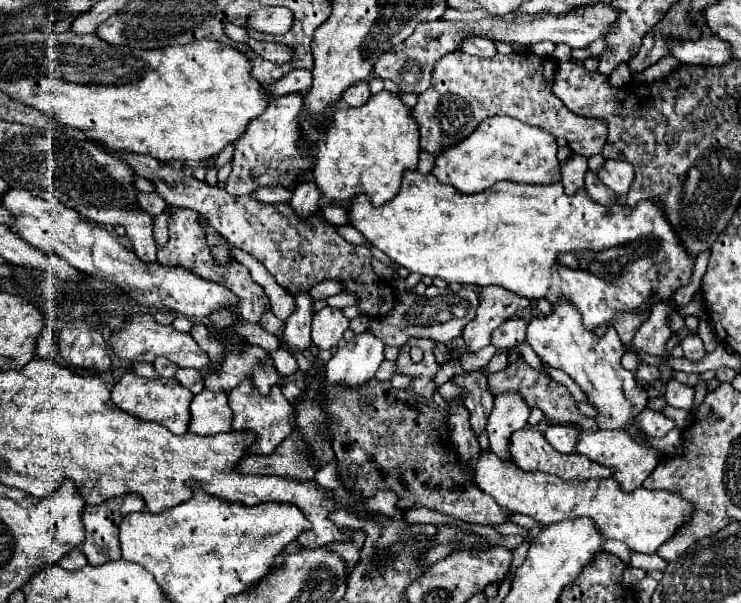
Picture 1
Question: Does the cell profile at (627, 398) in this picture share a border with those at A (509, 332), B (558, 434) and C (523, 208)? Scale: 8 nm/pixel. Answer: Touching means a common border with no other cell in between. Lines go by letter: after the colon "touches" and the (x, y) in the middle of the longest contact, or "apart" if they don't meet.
A: touches (525, 328)
B: apart
C: touches (578, 313)

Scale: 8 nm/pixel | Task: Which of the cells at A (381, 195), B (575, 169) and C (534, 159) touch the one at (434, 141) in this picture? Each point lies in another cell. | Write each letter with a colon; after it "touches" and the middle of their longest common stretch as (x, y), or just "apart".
A: touches (417, 128)
B: touches (580, 154)
C: touches (495, 115)

